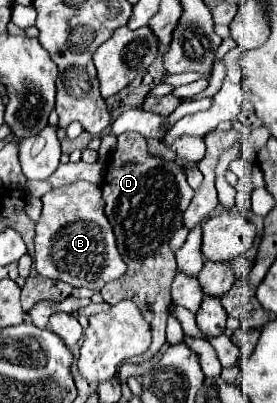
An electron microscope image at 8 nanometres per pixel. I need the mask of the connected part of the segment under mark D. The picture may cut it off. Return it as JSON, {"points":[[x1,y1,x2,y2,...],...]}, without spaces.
{"points":[[123,133,117,137,117,149,105,165,105,179,101,189,105,199,105,215,113,225,119,253,127,263,127,273,115,281,109,281,99,293,109,305,117,305,121,299,131,299,137,303,143,317,151,325,153,345,149,347,151,355,137,357,133,363,149,361,157,357,165,345,171,281,177,269,175,253,169,249,169,239,175,229,183,225,183,213,191,203,193,189,185,179,185,169,175,161,165,161,151,155,145,137,139,133]]}

